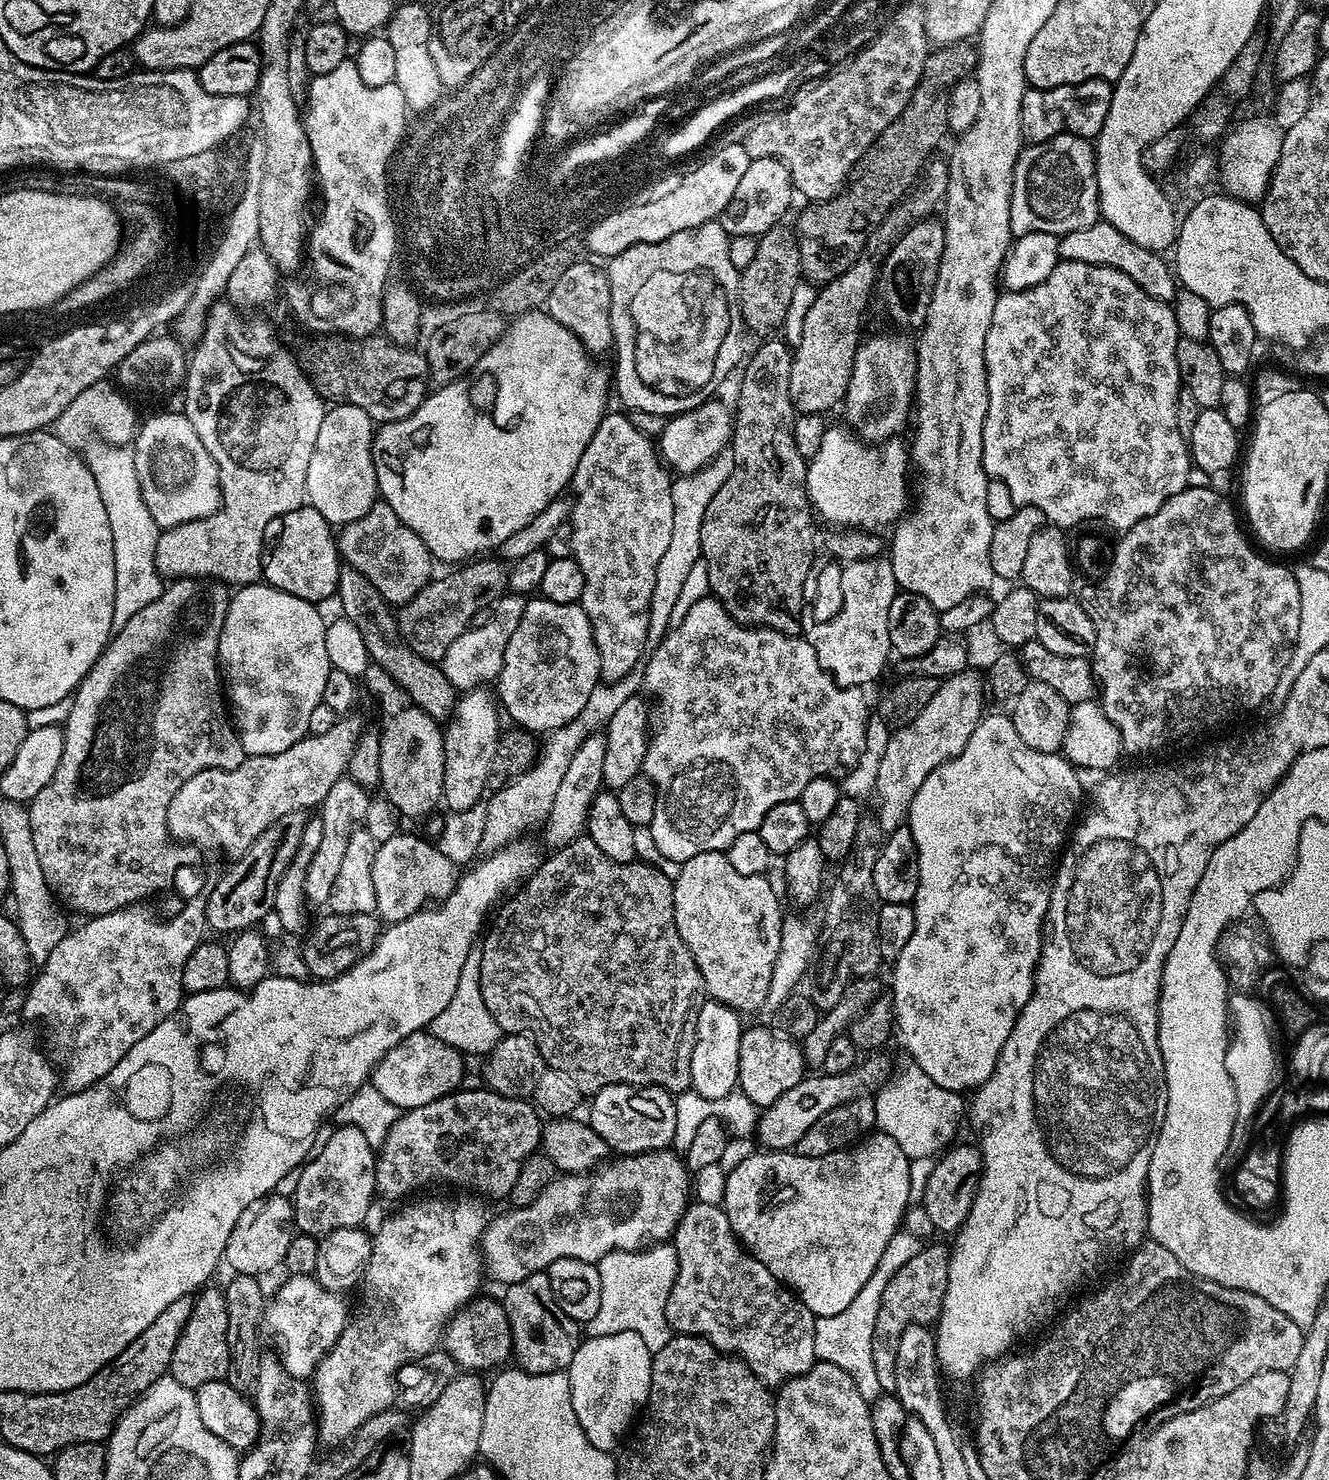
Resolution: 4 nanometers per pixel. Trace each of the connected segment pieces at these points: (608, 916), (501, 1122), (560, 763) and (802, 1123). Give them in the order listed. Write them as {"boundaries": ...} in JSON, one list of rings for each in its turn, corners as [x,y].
{"boundaries":[[[[586,834],[555,849],[551,855],[549,860],[541,859],[536,871],[499,905],[495,913],[496,921],[493,922],[484,945],[479,945],[480,985],[486,1010],[494,1014],[494,1022],[498,1022],[501,1033],[524,1033],[533,1039],[541,1051],[545,1065],[566,1074],[566,1078],[578,1086],[581,1094],[594,1094],[611,1084],[653,1084],[673,1094],[687,1091],[692,1083],[690,1058],[694,1054],[698,1010],[702,1010],[706,993],[702,970],[698,970],[698,962],[694,962],[686,942],[682,942],[682,934],[678,934],[678,926],[674,922],[673,877],[662,874],[662,870],[652,864],[619,864],[612,861],[598,850],[598,846]]],[[[480,1088],[469,1092],[457,1090],[434,1102],[426,1102],[426,1106],[409,1108],[397,1115],[394,1126],[390,1126],[376,1152],[376,1190],[381,1197],[400,1202],[431,1184],[461,1184],[464,1187],[461,1189],[471,1190],[481,1197],[493,1196],[502,1201],[508,1197],[514,1182],[518,1182],[522,1162],[541,1147],[542,1116],[527,1099]]],[[[633,671],[622,678],[611,682],[601,682],[590,693],[586,706],[578,718],[566,722],[566,726],[558,726],[553,732],[547,733],[545,742],[539,749],[536,762],[527,768],[520,776],[513,778],[505,788],[495,789],[487,797],[485,803],[486,822],[482,831],[481,849],[495,850],[503,848],[527,824],[534,824],[547,820],[550,806],[554,806],[554,797],[558,795],[558,786],[566,774],[566,766],[570,766],[570,758],[574,758],[574,750],[586,742],[588,736],[607,727],[608,719],[626,702],[626,698],[637,695],[642,688],[642,676],[639,671]]],[[[872,1054],[869,1060],[861,1059],[855,1068],[844,1073],[819,1074],[820,1076],[805,1075],[803,1080],[798,1082],[798,1086],[786,1090],[778,1102],[774,1102],[769,1108],[763,1109],[759,1113],[759,1120],[756,1124],[755,1139],[760,1139],[765,1149],[768,1150],[792,1150],[802,1134],[822,1118],[830,1110],[840,1108],[847,1100],[857,1096],[865,1095],[869,1090],[879,1089],[885,1080],[889,1079],[893,1071],[894,1064],[891,1064],[884,1054]]]]}

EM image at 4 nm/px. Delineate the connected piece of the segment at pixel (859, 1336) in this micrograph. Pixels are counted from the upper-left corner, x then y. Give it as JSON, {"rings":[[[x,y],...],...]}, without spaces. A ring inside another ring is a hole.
{"rings":[[[905,1230],[896,1232],[894,1238],[886,1242],[886,1250],[882,1250],[882,1258],[878,1258],[874,1274],[870,1274],[866,1286],[858,1290],[854,1302],[850,1302],[850,1306],[846,1306],[846,1310],[839,1314],[816,1317],[814,1354],[817,1361],[825,1360],[841,1370],[846,1370],[858,1394],[862,1394],[862,1398],[870,1402],[876,1401],[882,1395],[878,1374],[874,1370],[874,1322],[878,1319],[878,1306],[882,1302],[886,1282],[890,1282],[890,1278],[894,1278],[894,1274],[898,1274],[898,1270],[902,1270],[902,1266],[906,1266],[906,1262],[910,1262],[910,1258],[914,1258],[914,1254],[918,1254],[921,1247],[922,1240],[914,1234]]]}

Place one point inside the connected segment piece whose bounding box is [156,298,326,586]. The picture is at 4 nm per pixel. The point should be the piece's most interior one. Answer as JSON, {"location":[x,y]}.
{"location":[258,416]}

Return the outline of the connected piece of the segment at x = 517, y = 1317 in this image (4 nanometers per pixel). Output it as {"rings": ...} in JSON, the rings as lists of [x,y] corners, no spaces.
{"rings":[[[547,1271],[531,1272],[518,1283],[507,1285],[505,1292],[508,1293],[502,1296],[502,1303],[510,1322],[515,1363],[532,1376],[565,1371],[580,1345],[582,1328],[558,1306]]]}

